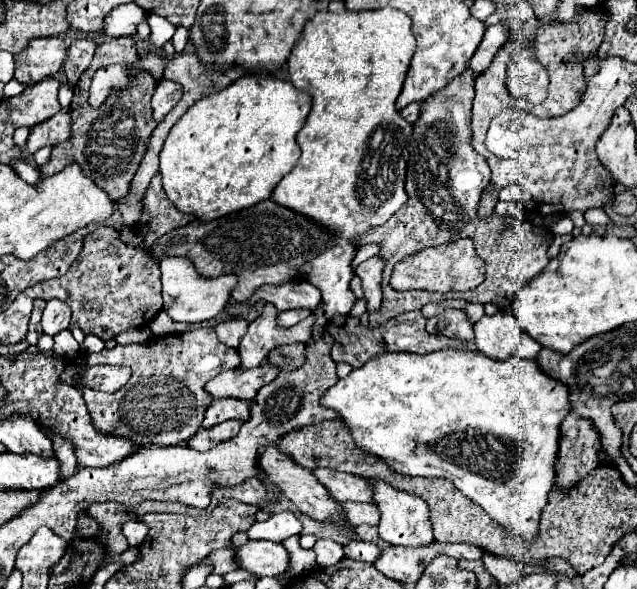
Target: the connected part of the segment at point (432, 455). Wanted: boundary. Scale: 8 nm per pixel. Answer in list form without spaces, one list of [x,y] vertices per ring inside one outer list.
[[[438,350],[430,354],[380,354],[378,358],[366,362],[366,366],[352,370],[346,378],[340,378],[324,396],[322,406],[332,408],[340,412],[342,422],[350,428],[350,434],[356,438],[356,444],[362,446],[366,452],[372,452],[374,456],[388,462],[390,468],[394,468],[400,474],[406,476],[442,476],[448,478],[464,496],[472,498],[476,504],[480,504],[498,524],[502,524],[506,530],[530,540],[532,534],[538,534],[538,520],[542,514],[542,506],[546,506],[546,498],[550,488],[554,486],[554,466],[558,458],[558,440],[560,440],[560,424],[570,412],[570,400],[568,400],[568,386],[550,378],[542,372],[536,360],[522,358],[518,354],[510,356],[508,360],[494,360],[484,356],[478,350]]]

